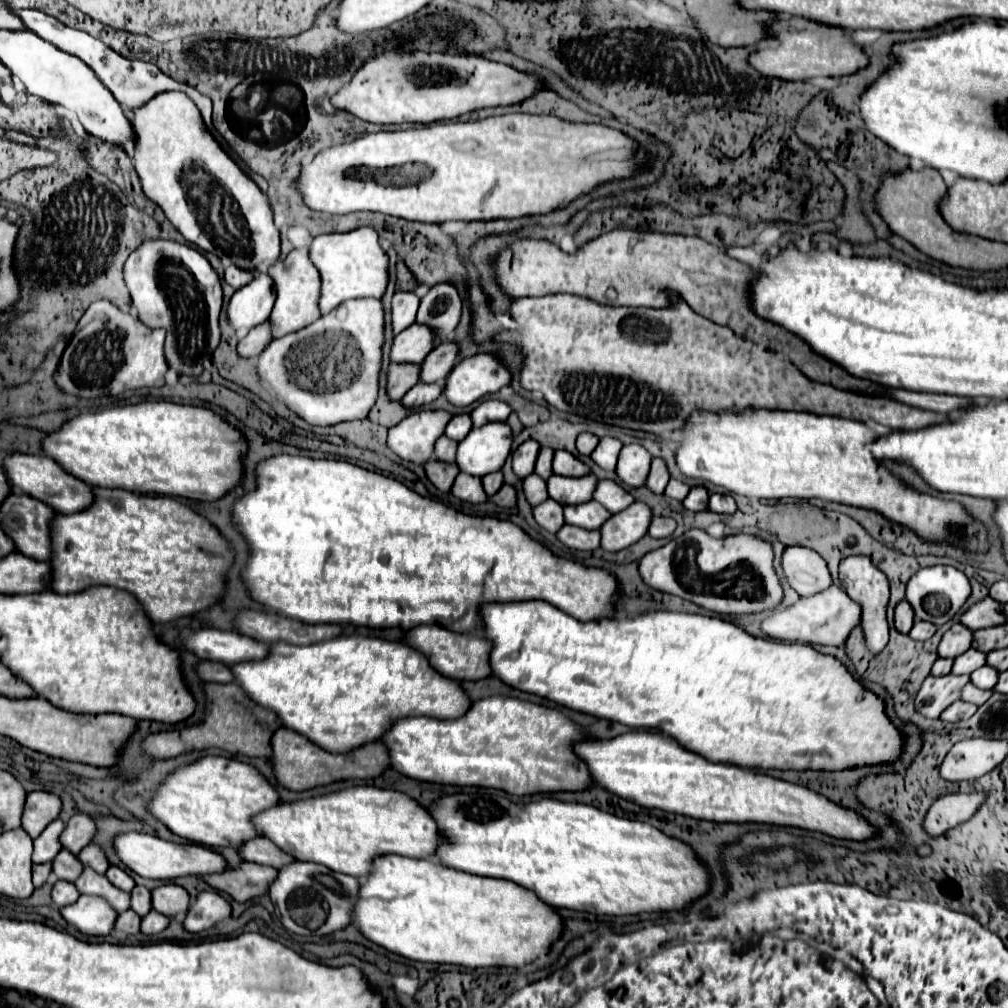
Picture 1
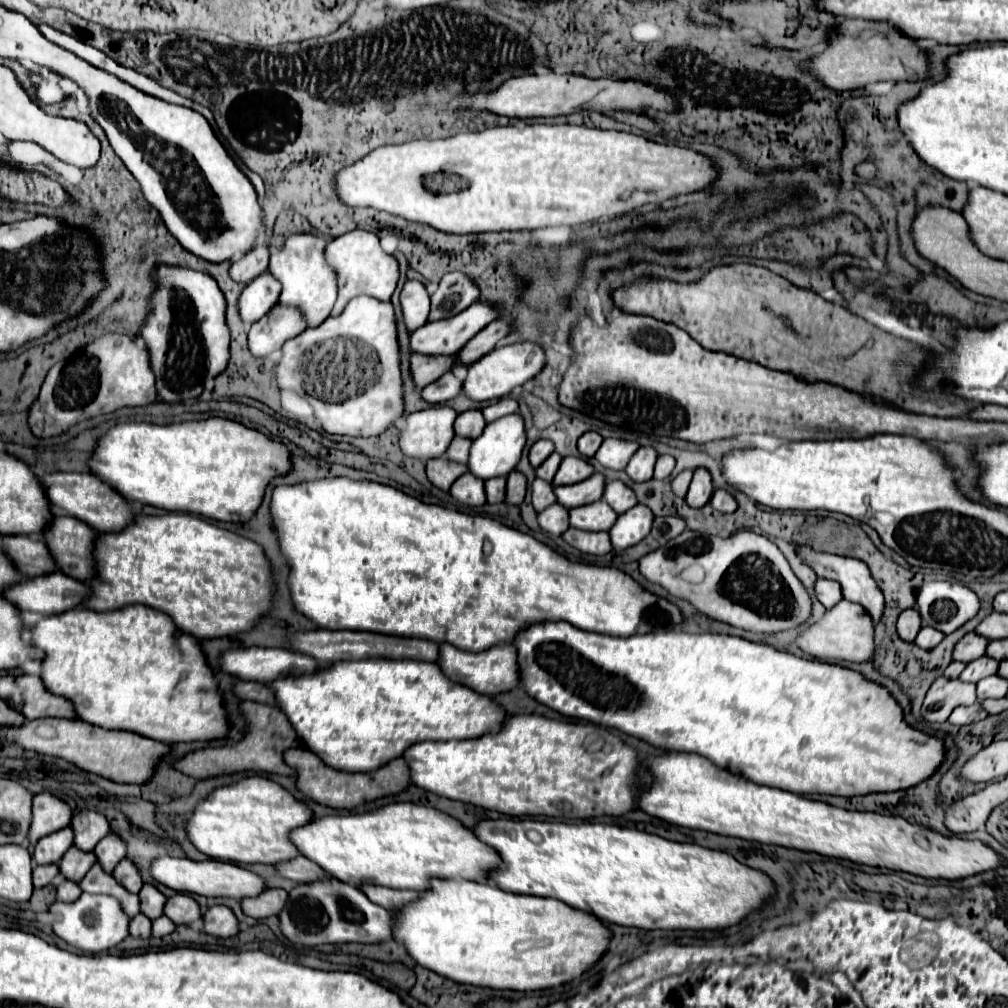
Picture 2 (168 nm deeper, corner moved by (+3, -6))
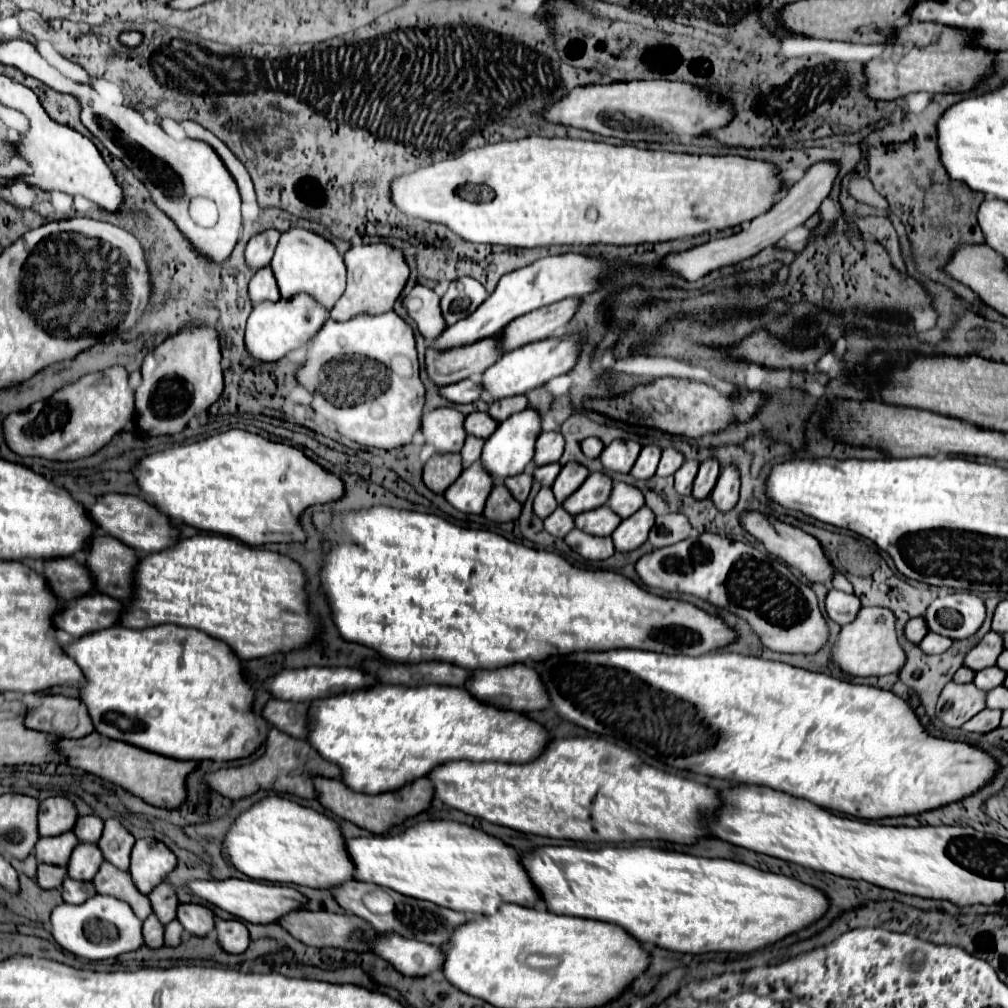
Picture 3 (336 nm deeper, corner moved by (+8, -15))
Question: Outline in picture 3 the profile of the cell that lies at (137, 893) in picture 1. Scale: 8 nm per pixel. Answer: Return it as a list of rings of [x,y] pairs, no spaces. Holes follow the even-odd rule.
[[[161,883],[159,887],[155,887],[149,893],[149,899],[153,903],[153,913],[159,917],[159,921],[163,925],[167,925],[169,921],[173,921],[177,917],[177,907],[179,907],[179,899],[175,893],[175,887],[169,883]]]

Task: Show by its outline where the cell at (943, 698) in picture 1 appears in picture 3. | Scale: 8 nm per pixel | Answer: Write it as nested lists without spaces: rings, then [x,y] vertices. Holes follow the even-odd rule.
[[[951,681],[945,685],[937,701],[937,717],[949,727],[961,727],[985,709],[985,697],[987,693],[973,683],[957,685]]]

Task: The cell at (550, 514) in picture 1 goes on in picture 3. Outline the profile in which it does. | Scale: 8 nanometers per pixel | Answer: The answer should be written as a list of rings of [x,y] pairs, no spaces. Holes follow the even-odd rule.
[[[561,505],[545,519],[545,529],[555,537],[565,537],[575,527],[575,519]]]

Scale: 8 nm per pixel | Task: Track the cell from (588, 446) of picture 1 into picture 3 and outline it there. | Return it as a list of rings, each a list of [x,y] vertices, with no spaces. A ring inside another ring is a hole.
[[[587,437],[583,443],[581,443],[581,449],[587,457],[599,457],[601,451],[603,451],[603,441],[597,439],[597,437]]]

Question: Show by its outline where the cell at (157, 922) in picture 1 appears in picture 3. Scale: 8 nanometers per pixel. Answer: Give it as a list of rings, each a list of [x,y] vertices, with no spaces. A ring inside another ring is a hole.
[[[171,921],[167,927],[165,927],[165,945],[179,945],[181,943],[181,937],[183,937],[185,929],[179,921]]]

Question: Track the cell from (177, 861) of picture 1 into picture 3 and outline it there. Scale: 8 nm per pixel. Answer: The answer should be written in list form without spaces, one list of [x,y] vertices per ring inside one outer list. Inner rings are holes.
[[[241,879],[191,881],[189,887],[193,889],[193,893],[197,897],[215,903],[217,907],[233,913],[235,917],[241,917],[249,923],[261,923],[261,925],[275,923],[275,919],[279,919],[279,915],[285,915],[287,911],[303,909],[307,903],[307,897],[289,885],[269,885],[269,883],[261,883],[261,881],[241,881]]]

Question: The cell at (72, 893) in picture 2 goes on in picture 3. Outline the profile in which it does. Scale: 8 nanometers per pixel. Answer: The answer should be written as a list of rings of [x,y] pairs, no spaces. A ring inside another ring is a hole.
[[[65,877],[65,881],[63,881],[63,899],[65,899],[65,903],[77,905],[77,903],[87,901],[87,899],[93,897],[95,893],[97,893],[97,891],[95,891],[95,887],[93,887],[91,881],[79,883],[79,881],[69,879],[69,877]]]

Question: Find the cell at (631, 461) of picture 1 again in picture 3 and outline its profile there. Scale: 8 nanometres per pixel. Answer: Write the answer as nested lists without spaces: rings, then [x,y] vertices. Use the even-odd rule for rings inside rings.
[[[645,445],[631,469],[631,475],[635,479],[649,479],[651,475],[655,475],[659,457],[661,457],[661,449],[657,445]]]

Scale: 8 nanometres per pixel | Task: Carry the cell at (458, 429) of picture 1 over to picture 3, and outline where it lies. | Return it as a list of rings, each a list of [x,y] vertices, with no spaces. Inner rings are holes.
[[[471,413],[465,419],[465,431],[481,439],[487,439],[489,435],[493,435],[497,425],[499,423],[495,423],[495,419],[491,419],[487,413]]]

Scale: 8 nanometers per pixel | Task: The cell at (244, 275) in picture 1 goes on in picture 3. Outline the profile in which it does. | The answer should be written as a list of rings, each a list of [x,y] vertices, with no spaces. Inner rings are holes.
[[[265,229],[257,235],[253,235],[247,243],[247,249],[245,249],[245,259],[247,259],[247,265],[257,271],[261,267],[267,267],[271,257],[273,257],[273,251],[277,247],[277,241],[279,241],[279,231],[277,229]]]

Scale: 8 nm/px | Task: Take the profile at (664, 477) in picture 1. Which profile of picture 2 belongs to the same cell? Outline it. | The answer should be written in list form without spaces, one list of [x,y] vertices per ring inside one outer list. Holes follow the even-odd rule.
[[[658,456],[656,468],[654,468],[654,478],[660,478],[660,480],[668,478],[672,468],[674,468],[674,458],[672,456]]]

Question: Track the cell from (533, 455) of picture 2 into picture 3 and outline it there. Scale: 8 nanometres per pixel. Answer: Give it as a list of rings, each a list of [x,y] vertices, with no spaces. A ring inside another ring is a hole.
[[[551,431],[551,433],[541,433],[535,445],[535,465],[545,465],[545,463],[555,463],[561,459],[565,451],[565,439],[561,431]]]

